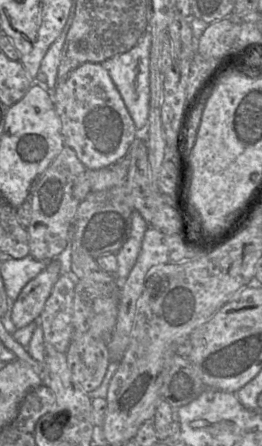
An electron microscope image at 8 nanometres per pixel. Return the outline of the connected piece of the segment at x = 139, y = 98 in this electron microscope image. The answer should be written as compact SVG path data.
M147 30L131 50L100 63L109 72L138 130L148 124L151 44L152 35Z

